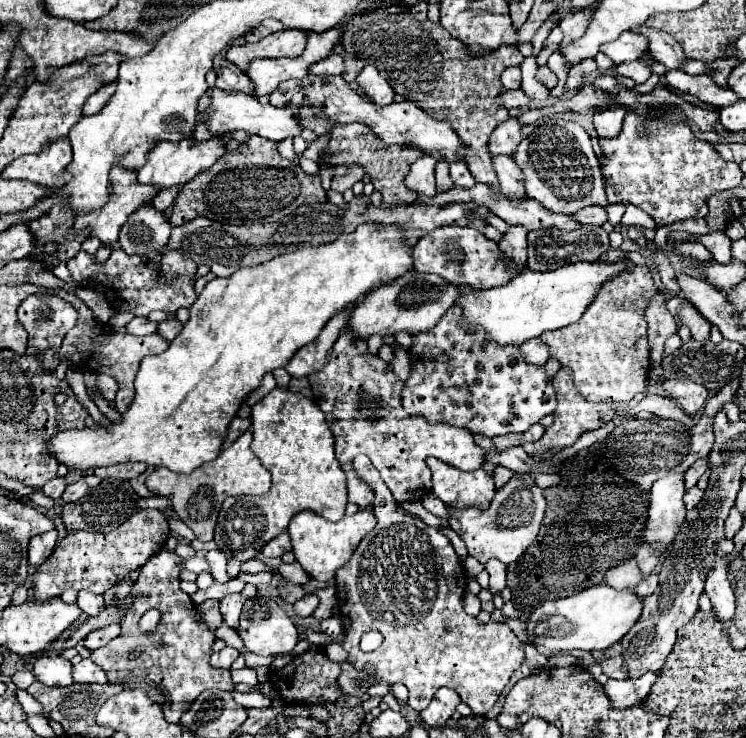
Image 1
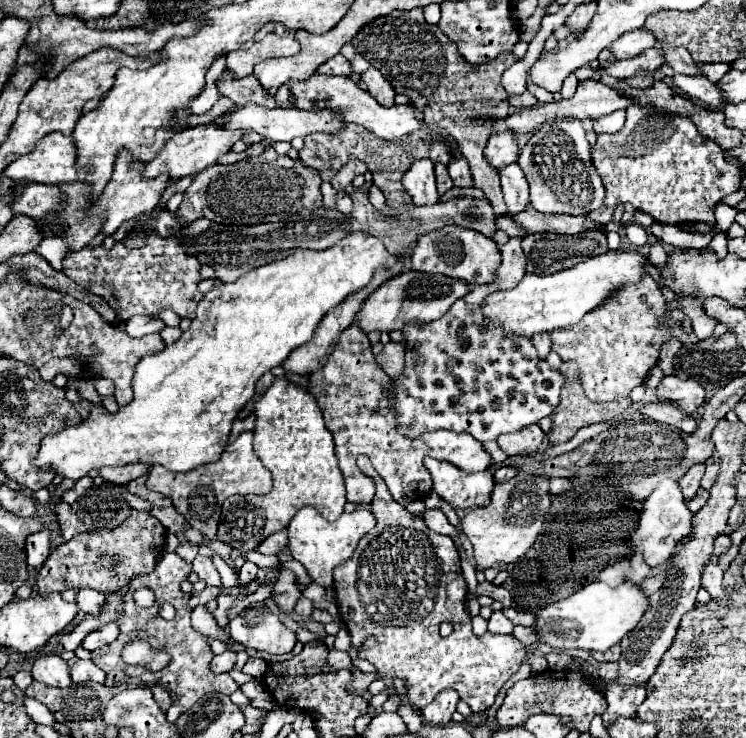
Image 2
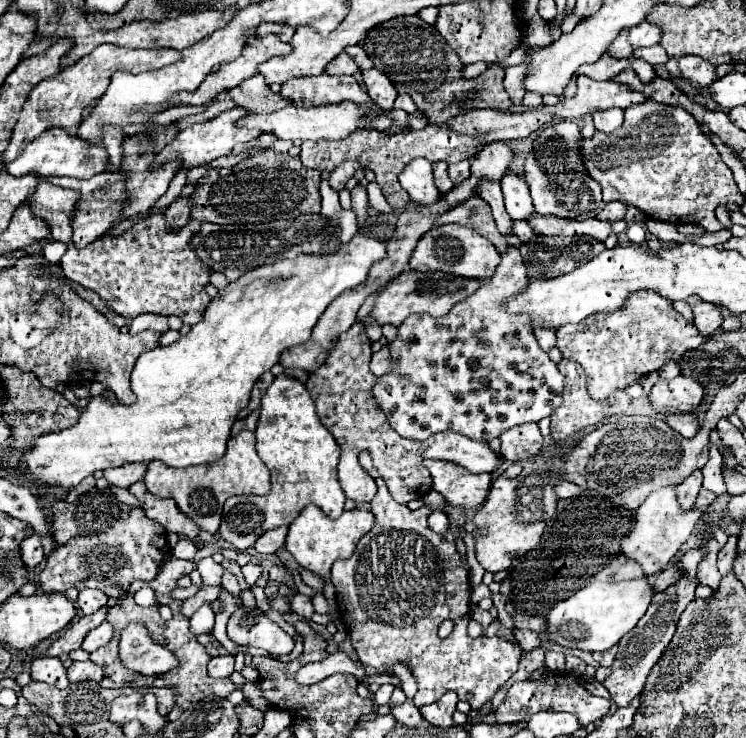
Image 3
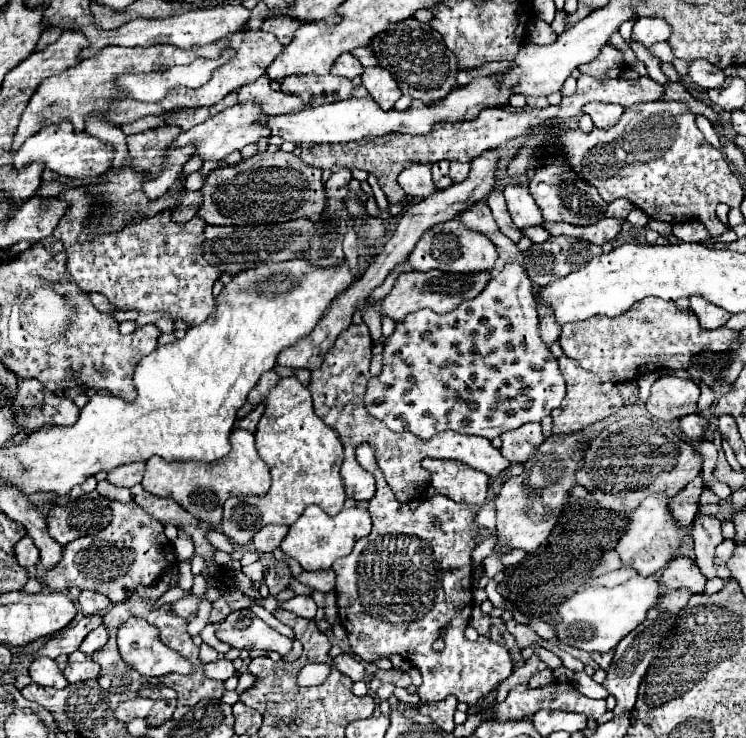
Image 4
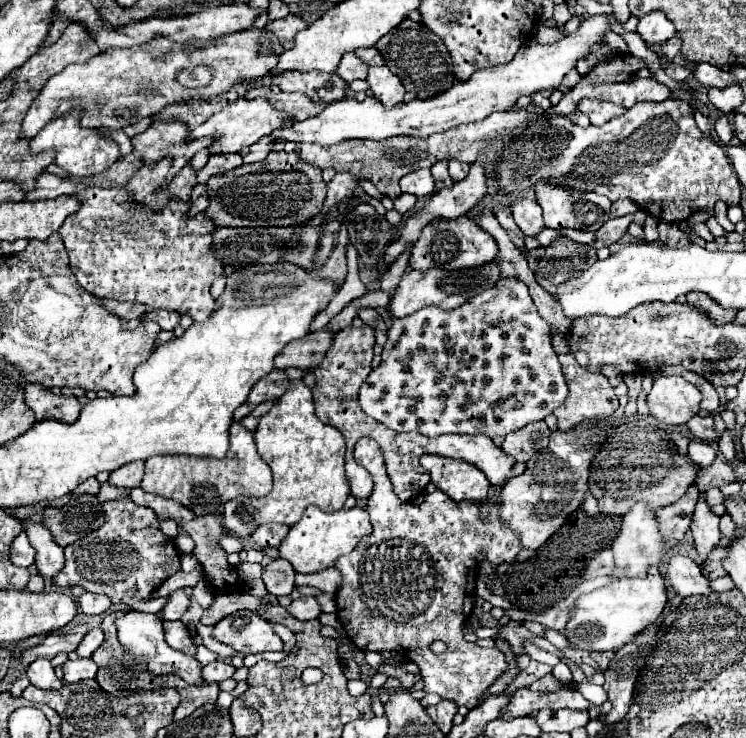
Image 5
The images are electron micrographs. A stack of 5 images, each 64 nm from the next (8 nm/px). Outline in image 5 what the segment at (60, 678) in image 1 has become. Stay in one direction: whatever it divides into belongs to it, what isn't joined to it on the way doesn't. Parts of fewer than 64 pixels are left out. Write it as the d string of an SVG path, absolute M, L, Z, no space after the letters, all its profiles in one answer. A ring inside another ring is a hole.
M46 658L34 660L26 668L26 676L28 676L30 684L34 684L36 688L42 688L42 690L58 690L62 686L62 682L54 674L50 660L46 660Z

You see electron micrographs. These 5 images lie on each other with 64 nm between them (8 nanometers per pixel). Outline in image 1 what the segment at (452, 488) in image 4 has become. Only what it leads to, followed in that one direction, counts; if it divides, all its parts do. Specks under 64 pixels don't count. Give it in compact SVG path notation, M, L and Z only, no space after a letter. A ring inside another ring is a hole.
M426 458L432 470L432 492L450 508L488 508L496 494L492 474L480 470L462 472L442 460Z

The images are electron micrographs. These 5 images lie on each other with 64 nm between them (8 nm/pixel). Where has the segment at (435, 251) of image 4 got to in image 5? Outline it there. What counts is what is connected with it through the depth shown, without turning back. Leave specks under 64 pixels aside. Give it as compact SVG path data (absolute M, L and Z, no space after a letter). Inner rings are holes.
M458 216L454 220L432 220L424 226L420 238L414 242L412 256L410 256L410 268L414 270L430 270L430 268L442 268L442 270L460 270L460 268L474 268L488 264L498 256L498 244L496 240L486 234L472 218Z

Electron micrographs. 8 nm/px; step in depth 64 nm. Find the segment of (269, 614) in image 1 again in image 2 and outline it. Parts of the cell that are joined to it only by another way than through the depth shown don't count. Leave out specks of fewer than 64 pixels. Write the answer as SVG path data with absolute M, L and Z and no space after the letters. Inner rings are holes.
M256 602L234 616L228 622L228 632L242 646L264 650L268 654L292 652L296 644L296 634L264 608L262 602Z

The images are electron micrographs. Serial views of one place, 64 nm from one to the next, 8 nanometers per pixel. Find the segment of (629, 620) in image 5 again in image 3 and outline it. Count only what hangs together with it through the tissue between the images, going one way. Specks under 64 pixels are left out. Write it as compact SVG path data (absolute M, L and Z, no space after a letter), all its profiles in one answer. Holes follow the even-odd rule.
M644 578L636 580L626 580L618 584L608 584L608 582L592 582L578 590L574 596L568 600L558 602L550 614L548 614L548 638L554 644L560 646L570 646L570 648L580 648L588 652L606 652L614 644L620 642L624 634L628 634L638 620L644 616L644 612L650 606L650 600L654 596L652 582Z

